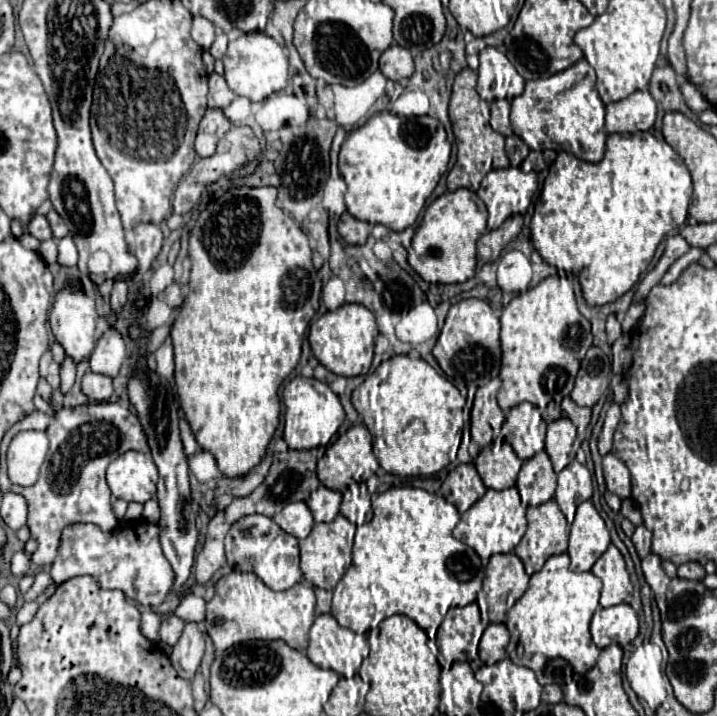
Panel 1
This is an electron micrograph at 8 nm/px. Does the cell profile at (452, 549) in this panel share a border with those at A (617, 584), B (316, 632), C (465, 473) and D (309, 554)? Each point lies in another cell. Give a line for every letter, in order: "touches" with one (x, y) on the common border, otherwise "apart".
A: apart
B: touches (343, 626)
C: touches (453, 505)
D: touches (339, 580)

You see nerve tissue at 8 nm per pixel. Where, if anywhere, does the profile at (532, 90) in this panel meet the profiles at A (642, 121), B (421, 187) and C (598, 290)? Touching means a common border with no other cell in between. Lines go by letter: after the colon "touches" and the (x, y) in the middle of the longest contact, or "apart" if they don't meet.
A: touches (604, 121)
B: apart
C: touches (585, 160)

